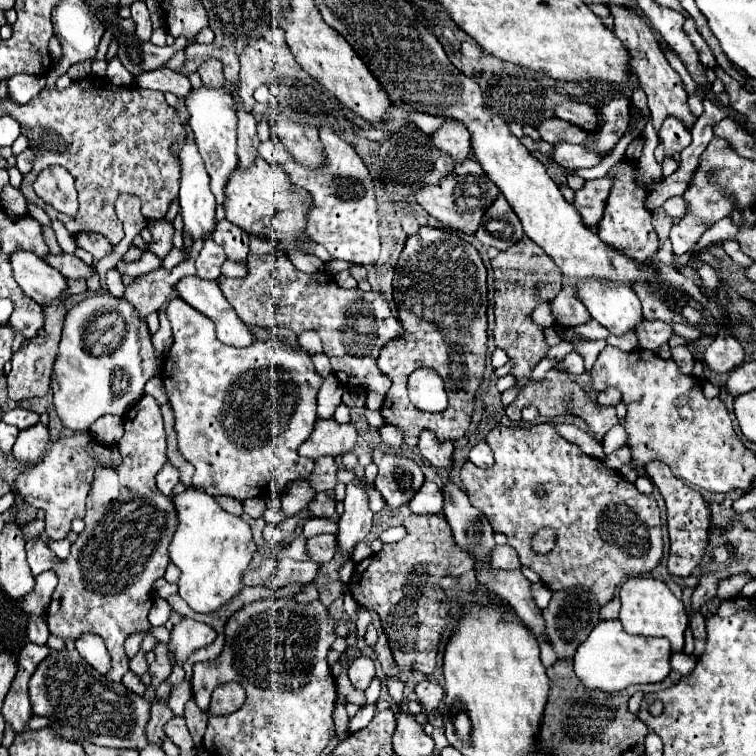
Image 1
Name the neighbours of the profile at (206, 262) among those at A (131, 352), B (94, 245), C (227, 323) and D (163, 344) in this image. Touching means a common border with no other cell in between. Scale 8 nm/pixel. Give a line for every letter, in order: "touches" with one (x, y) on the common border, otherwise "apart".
A: apart
B: apart
C: touches (204, 279)
D: apart

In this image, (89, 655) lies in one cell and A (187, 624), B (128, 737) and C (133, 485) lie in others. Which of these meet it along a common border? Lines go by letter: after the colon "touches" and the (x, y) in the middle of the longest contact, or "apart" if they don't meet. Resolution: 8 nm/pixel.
A: apart
B: touches (88, 663)
C: touches (102, 642)

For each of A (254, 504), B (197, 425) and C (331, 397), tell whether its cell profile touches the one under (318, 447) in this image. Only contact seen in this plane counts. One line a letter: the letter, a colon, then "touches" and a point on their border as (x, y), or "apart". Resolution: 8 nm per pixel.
A: apart
B: touches (303, 442)
C: touches (325, 418)

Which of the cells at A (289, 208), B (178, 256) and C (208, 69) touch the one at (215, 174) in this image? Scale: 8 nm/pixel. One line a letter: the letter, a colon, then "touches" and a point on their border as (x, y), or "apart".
A: touches (225, 184)
B: apart
C: touches (212, 85)

